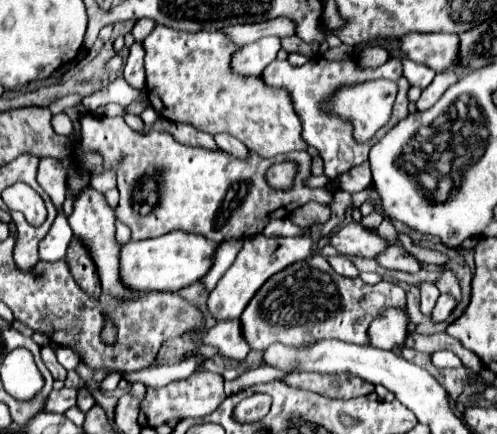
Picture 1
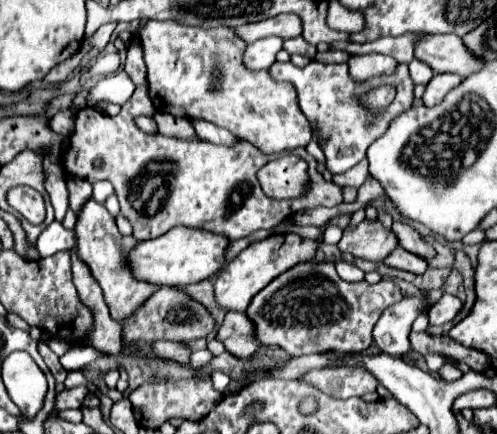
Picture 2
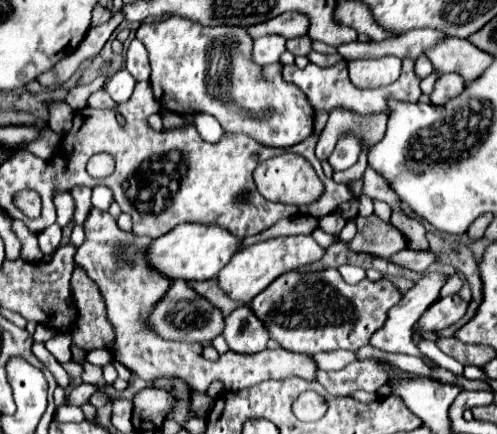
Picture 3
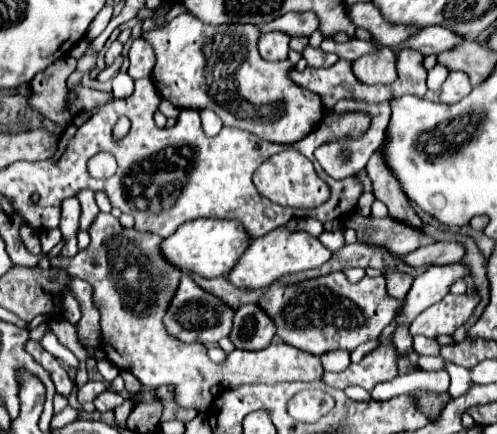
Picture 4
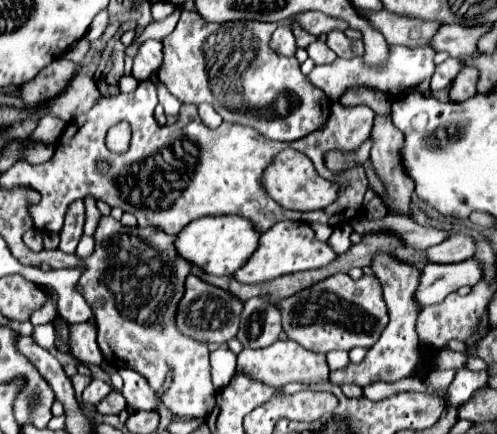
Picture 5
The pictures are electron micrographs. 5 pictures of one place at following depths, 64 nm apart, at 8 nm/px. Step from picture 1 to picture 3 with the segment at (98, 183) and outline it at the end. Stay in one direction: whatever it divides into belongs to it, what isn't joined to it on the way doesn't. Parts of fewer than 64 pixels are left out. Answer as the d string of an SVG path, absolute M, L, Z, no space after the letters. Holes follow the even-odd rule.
M96 186L92 192L92 204L104 212L108 212L112 204L112 192L106 186Z

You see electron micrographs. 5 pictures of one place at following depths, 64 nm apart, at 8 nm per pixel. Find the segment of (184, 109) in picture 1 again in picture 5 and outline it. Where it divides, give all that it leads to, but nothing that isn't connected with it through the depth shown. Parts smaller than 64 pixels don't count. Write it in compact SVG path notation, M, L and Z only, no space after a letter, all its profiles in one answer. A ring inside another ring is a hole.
M182 10L174 32L162 40L164 62L158 76L184 104L208 102L226 122L252 126L272 140L300 140L326 124L330 100L308 84L296 58L272 52L270 38L276 28L278 24L258 20L212 24L196 10Z

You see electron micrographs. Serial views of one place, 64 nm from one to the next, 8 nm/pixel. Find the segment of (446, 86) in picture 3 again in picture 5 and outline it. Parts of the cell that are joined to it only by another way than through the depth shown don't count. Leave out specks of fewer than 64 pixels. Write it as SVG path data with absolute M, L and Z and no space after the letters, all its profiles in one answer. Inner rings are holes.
M464 68L452 82L450 98L454 102L464 102L464 100L472 98L476 94L478 78L480 78L480 72L476 72L476 68Z

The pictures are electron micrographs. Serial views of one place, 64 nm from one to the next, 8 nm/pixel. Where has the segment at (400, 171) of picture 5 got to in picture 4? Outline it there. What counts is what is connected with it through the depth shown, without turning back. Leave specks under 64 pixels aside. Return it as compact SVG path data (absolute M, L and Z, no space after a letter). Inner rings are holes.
M382 146L370 156L366 170L374 184L374 196L386 204L390 216L406 224L412 224L414 228L420 228L422 220L418 218L408 196L404 196L404 190L400 188L400 184L396 184L396 178L392 176L392 172L388 172L388 166L384 164Z

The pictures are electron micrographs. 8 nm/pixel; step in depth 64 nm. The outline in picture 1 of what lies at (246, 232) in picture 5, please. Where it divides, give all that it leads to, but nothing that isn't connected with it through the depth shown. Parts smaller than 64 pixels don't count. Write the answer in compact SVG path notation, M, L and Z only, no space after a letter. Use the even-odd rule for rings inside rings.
M180 230L150 240L128 242L120 252L122 282L132 290L140 290L140 292L150 292L150 290L178 292L180 288L190 286L200 278L204 278L204 274L214 264L214 256L218 248L220 244L214 244L214 240L196 234L186 234Z

